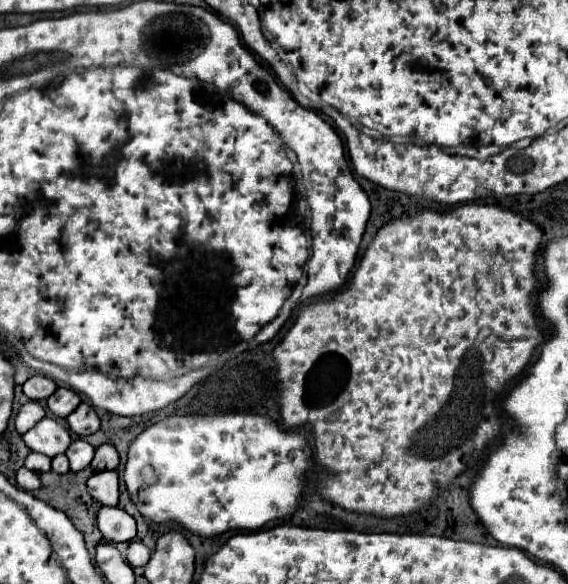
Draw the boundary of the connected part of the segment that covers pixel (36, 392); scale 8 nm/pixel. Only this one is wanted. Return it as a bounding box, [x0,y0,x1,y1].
[24,376,56,400]

